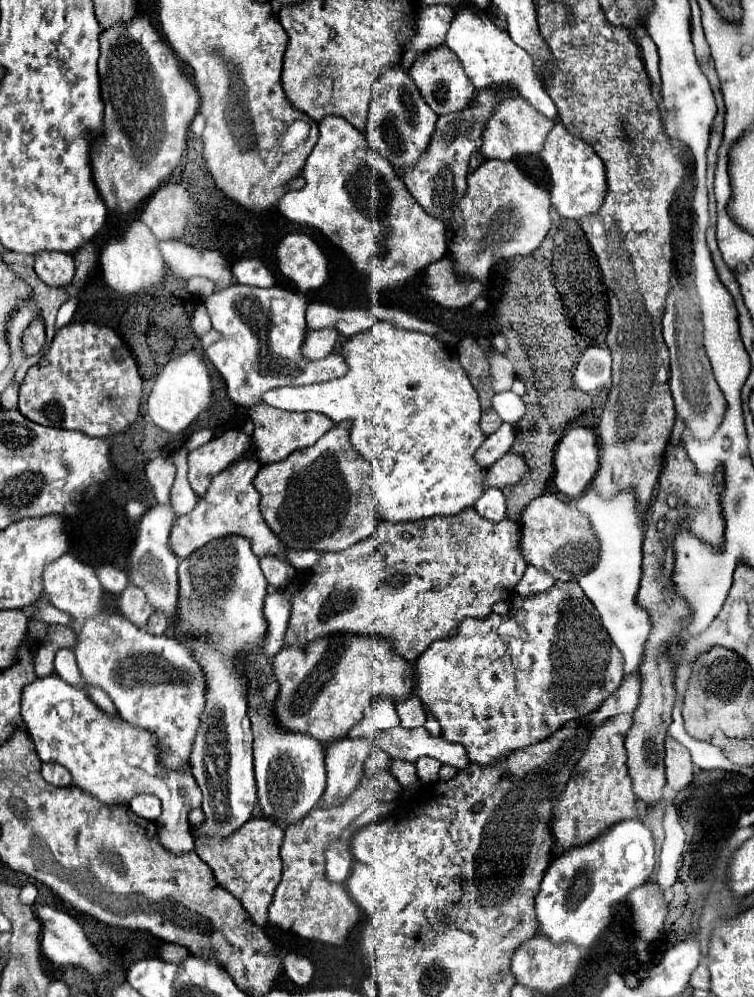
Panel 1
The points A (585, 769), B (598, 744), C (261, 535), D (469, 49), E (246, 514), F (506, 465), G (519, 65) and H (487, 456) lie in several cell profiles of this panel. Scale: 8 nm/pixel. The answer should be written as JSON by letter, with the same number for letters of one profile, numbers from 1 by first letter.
{"A":1,"B":1,"C":2,"D":3,"E":2,"F":4,"G":3,"H":5}

